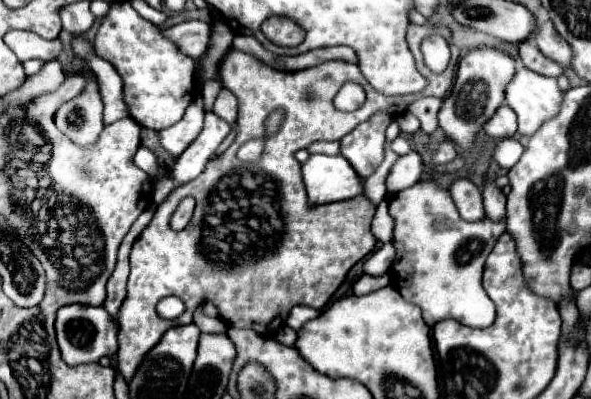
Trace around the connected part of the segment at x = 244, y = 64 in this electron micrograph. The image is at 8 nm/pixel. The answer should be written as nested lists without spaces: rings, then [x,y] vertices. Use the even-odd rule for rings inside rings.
[[[411,23],[407,29],[407,43],[411,53],[417,57],[417,69],[427,79],[427,87],[421,93],[393,97],[377,93],[367,83],[367,79],[363,79],[359,67],[349,61],[325,61],[311,69],[285,73],[269,69],[251,55],[239,53],[235,49],[229,51],[221,63],[219,77],[222,85],[234,93],[238,100],[238,135],[223,155],[207,163],[205,171],[197,179],[183,185],[183,197],[191,195],[197,201],[195,215],[185,231],[169,229],[169,219],[175,211],[175,205],[181,201],[177,189],[173,189],[171,195],[157,207],[153,221],[133,245],[129,258],[131,269],[127,295],[117,320],[118,369],[123,377],[131,381],[135,367],[139,367],[143,355],[155,347],[155,343],[159,343],[165,329],[193,323],[193,313],[201,303],[213,303],[219,309],[219,317],[227,321],[229,327],[253,329],[261,337],[275,335],[277,329],[283,327],[293,305],[323,309],[343,283],[349,269],[375,249],[377,239],[371,233],[371,219],[377,207],[361,195],[353,201],[349,199],[341,203],[309,207],[301,177],[301,163],[295,159],[295,151],[307,149],[317,141],[340,141],[343,135],[367,121],[377,111],[395,113],[399,109],[403,115],[415,99],[443,99],[453,85],[453,73],[459,57],[457,47],[451,41],[451,31],[431,23]],[[433,33],[445,35],[451,45],[451,63],[439,75],[425,67],[419,51],[421,39]],[[345,81],[361,83],[367,93],[367,101],[351,113],[337,111],[333,107],[333,97]],[[307,93],[313,93],[311,101],[307,99]],[[281,107],[285,109],[283,133],[267,139],[267,147],[263,149],[259,161],[239,161],[237,149],[245,141],[261,139],[265,135],[265,117]],[[244,116],[255,116],[253,131],[244,129]],[[167,295],[177,295],[183,299],[185,313],[181,317],[163,319],[157,315],[155,307],[161,297]]]

